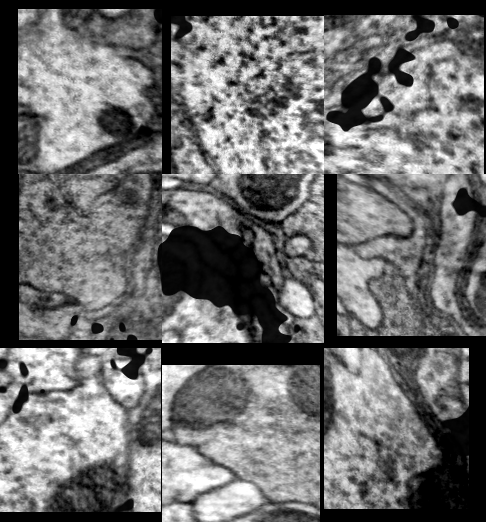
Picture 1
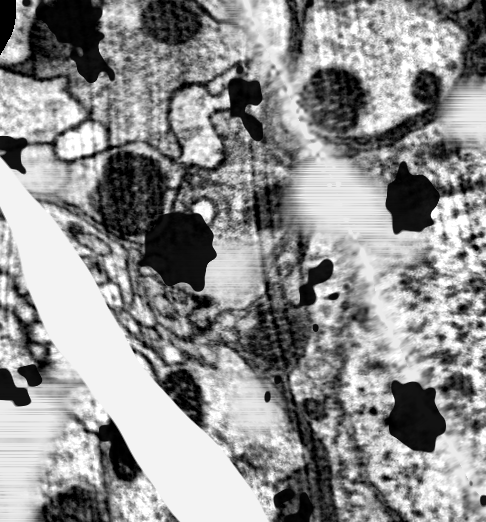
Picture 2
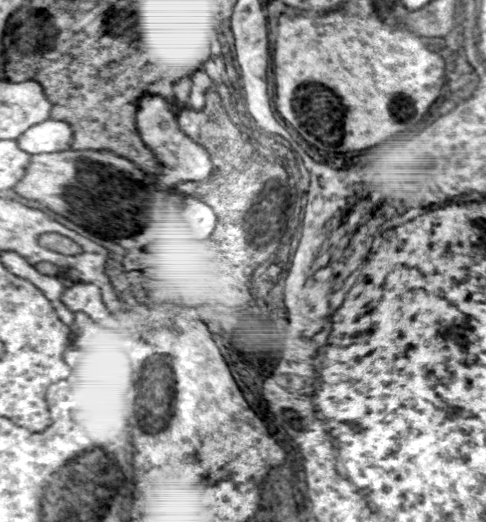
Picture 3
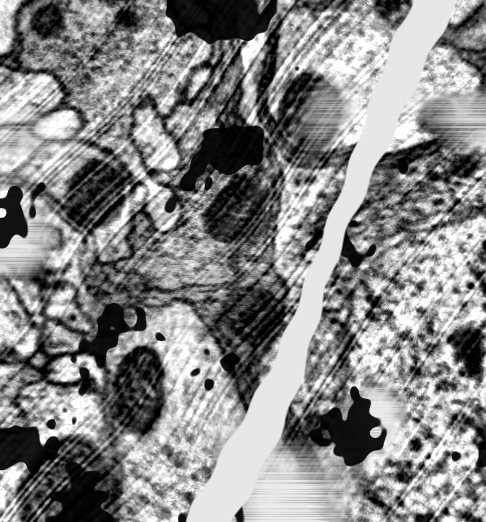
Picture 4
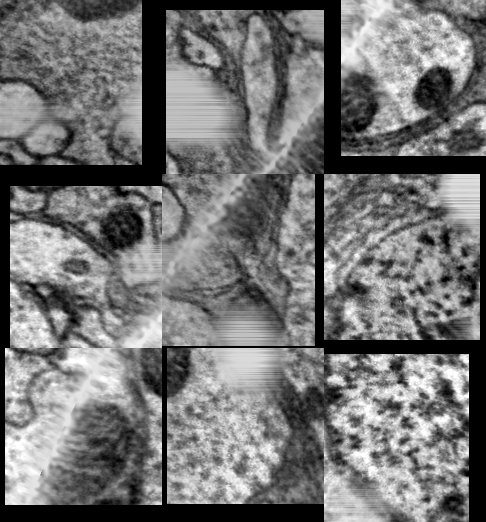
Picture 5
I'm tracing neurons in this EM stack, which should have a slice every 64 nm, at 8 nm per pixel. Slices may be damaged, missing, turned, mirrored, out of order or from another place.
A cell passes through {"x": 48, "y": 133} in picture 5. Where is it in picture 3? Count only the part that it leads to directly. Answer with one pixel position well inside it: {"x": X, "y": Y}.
{"x": 51, "y": 137}

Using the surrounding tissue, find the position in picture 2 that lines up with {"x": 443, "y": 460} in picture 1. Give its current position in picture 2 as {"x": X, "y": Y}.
{"x": 310, "y": 461}

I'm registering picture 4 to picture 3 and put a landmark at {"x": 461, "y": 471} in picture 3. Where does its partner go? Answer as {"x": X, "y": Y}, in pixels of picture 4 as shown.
{"x": 476, "y": 480}

